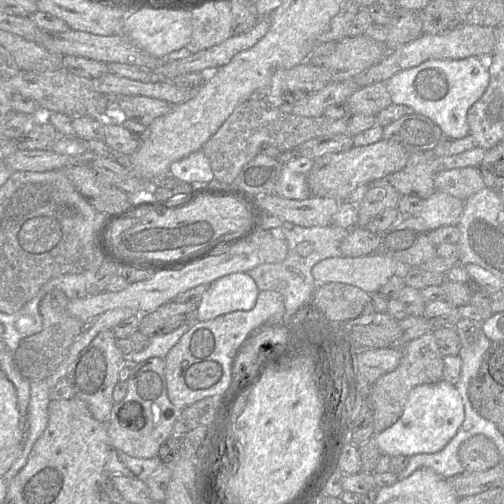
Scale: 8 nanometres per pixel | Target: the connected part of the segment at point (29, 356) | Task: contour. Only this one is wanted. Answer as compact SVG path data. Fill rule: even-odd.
M55 289L48 292L40 302L42 330L24 338L13 353L18 370L30 382L43 380L52 375L67 356L81 331L83 323L68 313L68 303L69 299L63 291Z

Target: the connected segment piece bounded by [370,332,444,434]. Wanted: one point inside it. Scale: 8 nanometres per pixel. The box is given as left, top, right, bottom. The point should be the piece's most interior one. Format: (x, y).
(422, 363)

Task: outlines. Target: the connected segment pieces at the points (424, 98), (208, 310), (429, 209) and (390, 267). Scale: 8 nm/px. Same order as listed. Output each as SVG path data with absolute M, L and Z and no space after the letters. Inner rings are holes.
M469 56L463 59L430 59L420 65L402 70L386 81L393 104L410 107L414 112L433 120L444 136L464 138L469 134L469 108L484 94L490 80L484 59Z
M247 272L226 275L209 285L195 313L196 321L212 320L234 311L249 311L260 290Z
M436 191L424 200L417 216L429 230L435 230L441 226L457 225L464 209L464 202L450 194Z
M370 254L361 257L340 256L327 258L315 264L311 273L317 284L343 283L357 287L368 294L372 294L378 292L393 275L399 275L404 280L404 277L411 268L414 267L406 267L403 263L390 257Z

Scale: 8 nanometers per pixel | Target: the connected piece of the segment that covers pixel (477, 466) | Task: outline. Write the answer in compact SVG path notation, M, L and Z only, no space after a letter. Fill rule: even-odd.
M474 435L463 442L459 447L458 457L463 473L486 471L501 462L496 445L484 435Z

